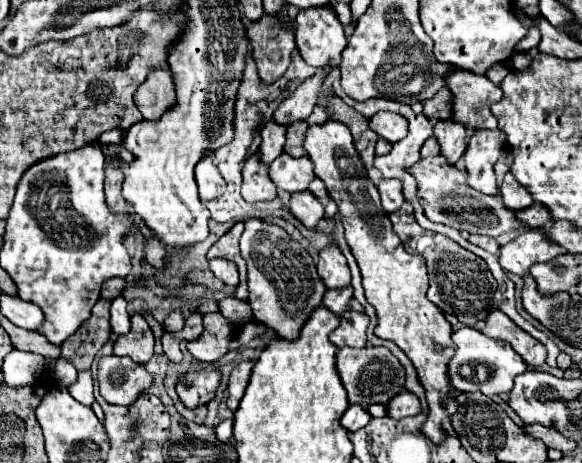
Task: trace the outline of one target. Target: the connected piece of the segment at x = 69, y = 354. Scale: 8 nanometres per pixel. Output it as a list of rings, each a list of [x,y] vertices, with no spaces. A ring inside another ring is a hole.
[[[100,298],[94,308],[92,316],[72,334],[60,348],[62,358],[70,360],[78,370],[90,368],[96,352],[108,342],[110,338],[110,300]]]

